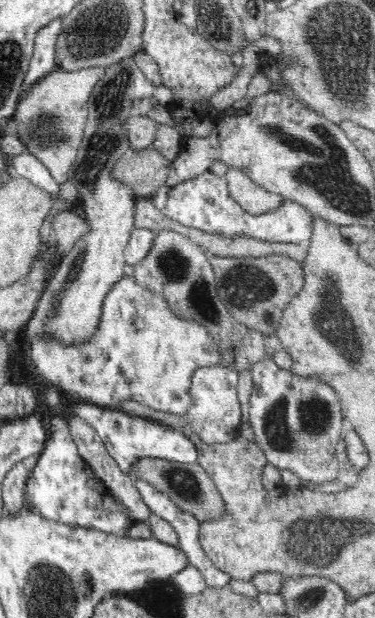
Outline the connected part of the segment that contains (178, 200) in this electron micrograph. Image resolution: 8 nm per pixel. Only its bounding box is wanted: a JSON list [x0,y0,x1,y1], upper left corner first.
[163,172,315,246]

